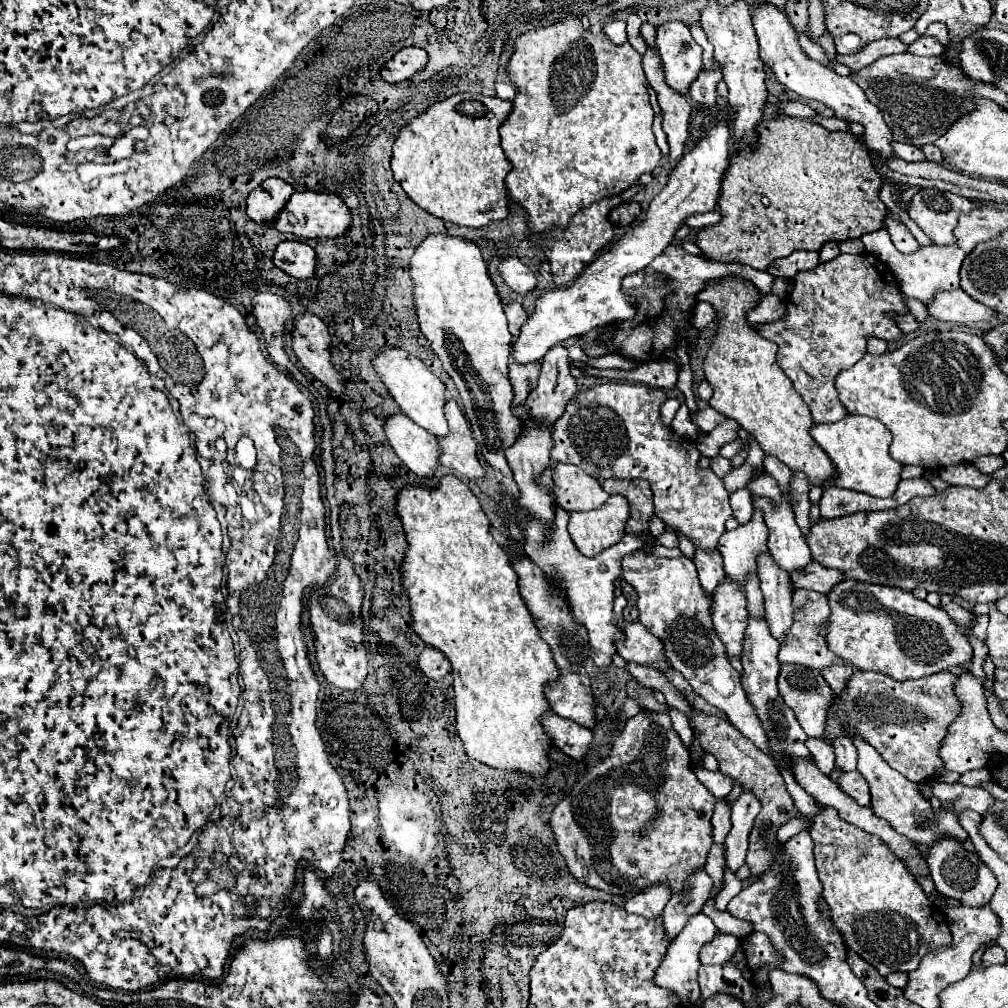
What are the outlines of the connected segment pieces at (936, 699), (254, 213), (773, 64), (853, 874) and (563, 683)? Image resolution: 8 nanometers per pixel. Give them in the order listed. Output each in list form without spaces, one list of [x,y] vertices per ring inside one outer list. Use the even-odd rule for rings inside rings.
[[[856,671],[848,681],[848,689],[840,697],[834,697],[828,715],[826,741],[832,741],[838,735],[848,735],[846,723],[850,723],[850,727],[906,779],[914,783],[932,781],[936,773],[944,769],[940,765],[940,741],[944,741],[948,725],[952,725],[956,713],[960,713],[954,683],[956,675],[952,673],[934,673],[914,681],[896,681],[884,673]]]
[[[278,177],[266,179],[260,187],[256,187],[246,199],[246,213],[252,221],[264,225],[276,221],[276,213],[284,209],[288,197],[292,197],[294,187]]]
[[[764,5],[764,9],[758,9],[756,13],[752,13],[752,21],[754,21],[756,37],[760,43],[760,57],[766,65],[770,65],[770,69],[774,71],[776,79],[782,85],[786,85],[788,89],[792,89],[794,93],[798,93],[804,99],[816,99],[816,101],[832,107],[836,117],[844,117],[844,121],[848,121],[848,123],[864,125],[864,143],[870,149],[876,149],[876,153],[880,153],[880,157],[890,157],[890,155],[896,157],[896,153],[890,145],[892,131],[884,123],[880,109],[876,109],[876,105],[872,105],[866,99],[864,91],[850,77],[840,77],[830,67],[824,67],[818,61],[806,57],[796,41],[794,29],[784,13],[780,13],[772,5]]]
[[[822,807],[822,811],[816,813],[810,827],[810,835],[814,841],[818,877],[824,887],[824,899],[832,909],[832,919],[836,927],[844,933],[846,945],[854,949],[870,965],[874,965],[880,975],[886,977],[888,973],[894,973],[894,971],[910,973],[918,969],[926,953],[934,951],[936,947],[948,945],[952,941],[950,927],[944,913],[930,903],[930,899],[920,889],[920,885],[916,885],[916,879],[912,877],[912,873],[888,849],[884,841],[842,821],[836,809],[832,807]]]
[[[562,673],[544,693],[556,715],[572,719],[588,729],[596,727],[596,697],[588,675]]]

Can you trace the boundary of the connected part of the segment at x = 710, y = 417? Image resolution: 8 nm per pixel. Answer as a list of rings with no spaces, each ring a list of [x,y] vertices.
[[[704,407],[694,415],[694,423],[704,431],[712,431],[722,421],[726,421],[726,417],[722,413],[718,413],[716,409],[712,409],[712,407]]]

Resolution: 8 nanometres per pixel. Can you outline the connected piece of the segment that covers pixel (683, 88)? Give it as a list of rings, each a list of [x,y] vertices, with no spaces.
[[[680,21],[660,25],[656,43],[664,61],[666,83],[678,93],[688,93],[702,69],[702,47],[692,39],[688,25]]]

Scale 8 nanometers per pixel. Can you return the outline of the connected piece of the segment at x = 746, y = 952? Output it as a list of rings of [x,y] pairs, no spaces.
[[[752,931],[748,937],[740,939],[738,951],[728,963],[738,967],[744,979],[754,987],[762,987],[770,983],[768,973],[772,969],[778,969],[780,961],[784,961],[784,957],[780,957],[780,953],[772,949],[772,941],[768,941],[768,935]]]

